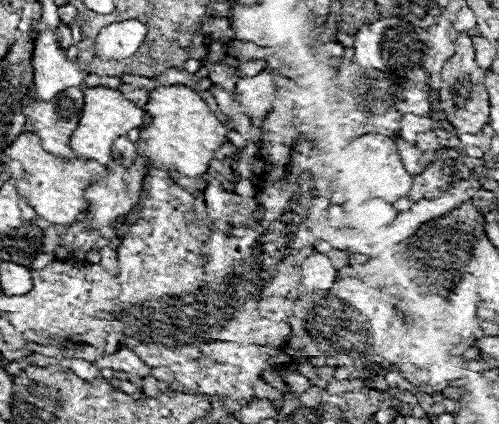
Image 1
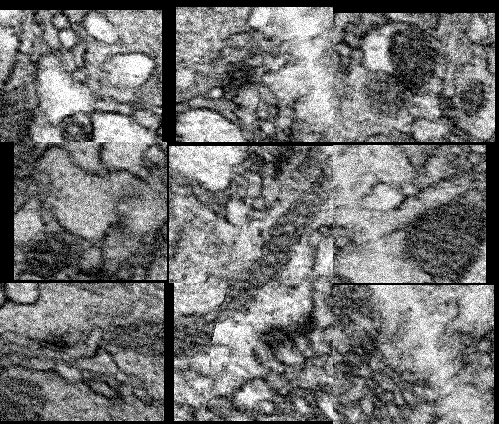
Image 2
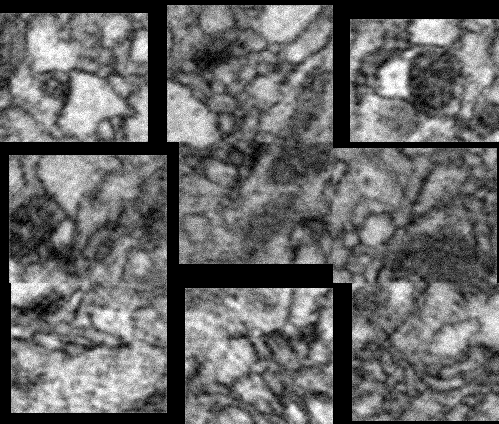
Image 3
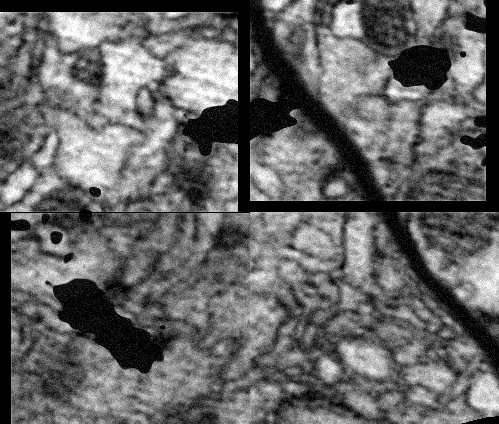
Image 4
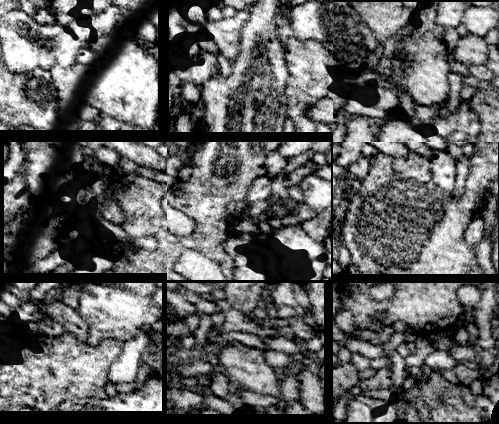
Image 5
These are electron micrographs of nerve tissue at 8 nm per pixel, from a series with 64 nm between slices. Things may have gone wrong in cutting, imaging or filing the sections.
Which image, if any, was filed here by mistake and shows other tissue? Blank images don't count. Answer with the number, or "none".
none

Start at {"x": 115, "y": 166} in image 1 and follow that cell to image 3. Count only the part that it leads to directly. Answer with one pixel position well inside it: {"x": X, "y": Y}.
{"x": 137, "y": 163}

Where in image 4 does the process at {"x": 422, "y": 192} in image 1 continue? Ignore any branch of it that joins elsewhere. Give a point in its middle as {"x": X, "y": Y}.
{"x": 440, "y": 118}

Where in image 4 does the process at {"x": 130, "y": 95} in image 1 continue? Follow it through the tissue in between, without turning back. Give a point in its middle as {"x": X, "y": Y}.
{"x": 160, "y": 46}

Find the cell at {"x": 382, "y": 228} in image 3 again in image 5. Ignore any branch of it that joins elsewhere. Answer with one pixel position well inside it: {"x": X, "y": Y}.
{"x": 320, "y": 193}

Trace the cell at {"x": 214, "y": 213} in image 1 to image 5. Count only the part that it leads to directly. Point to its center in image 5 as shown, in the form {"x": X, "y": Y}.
{"x": 141, "y": 154}

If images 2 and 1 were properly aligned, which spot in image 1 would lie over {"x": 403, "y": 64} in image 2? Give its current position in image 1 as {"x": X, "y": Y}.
{"x": 393, "y": 58}

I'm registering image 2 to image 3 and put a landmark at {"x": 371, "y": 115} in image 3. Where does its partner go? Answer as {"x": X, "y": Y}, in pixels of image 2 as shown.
{"x": 359, "y": 87}

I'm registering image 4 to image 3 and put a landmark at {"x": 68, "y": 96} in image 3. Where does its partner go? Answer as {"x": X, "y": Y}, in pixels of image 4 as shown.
{"x": 99, "y": 77}

